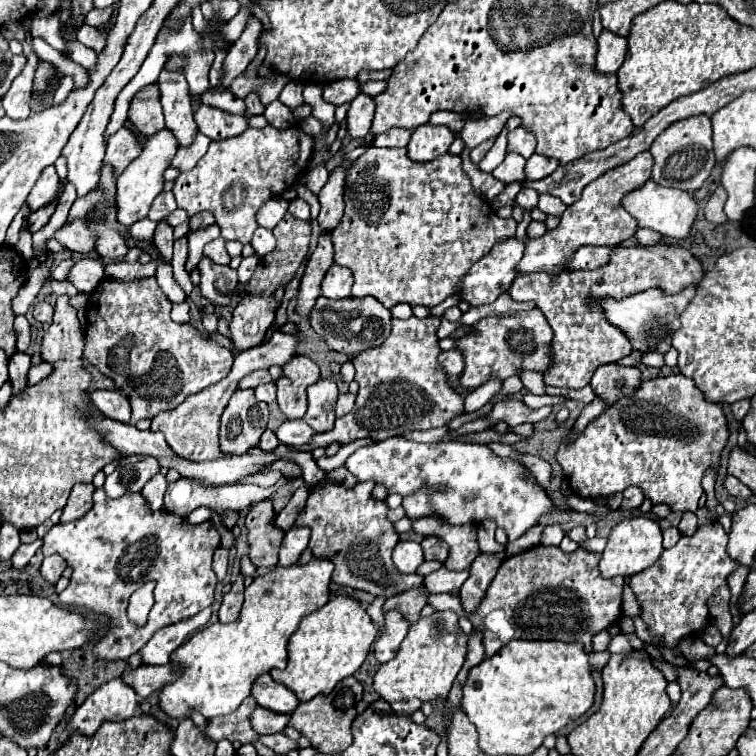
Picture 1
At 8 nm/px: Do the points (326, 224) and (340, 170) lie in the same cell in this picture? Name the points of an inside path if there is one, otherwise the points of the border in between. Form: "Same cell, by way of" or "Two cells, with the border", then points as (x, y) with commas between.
Same cell, by way of (328, 221)

